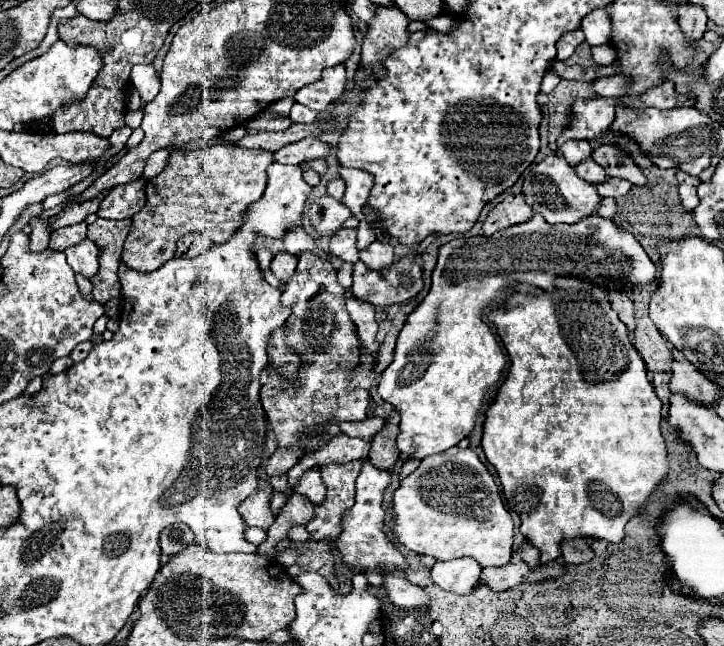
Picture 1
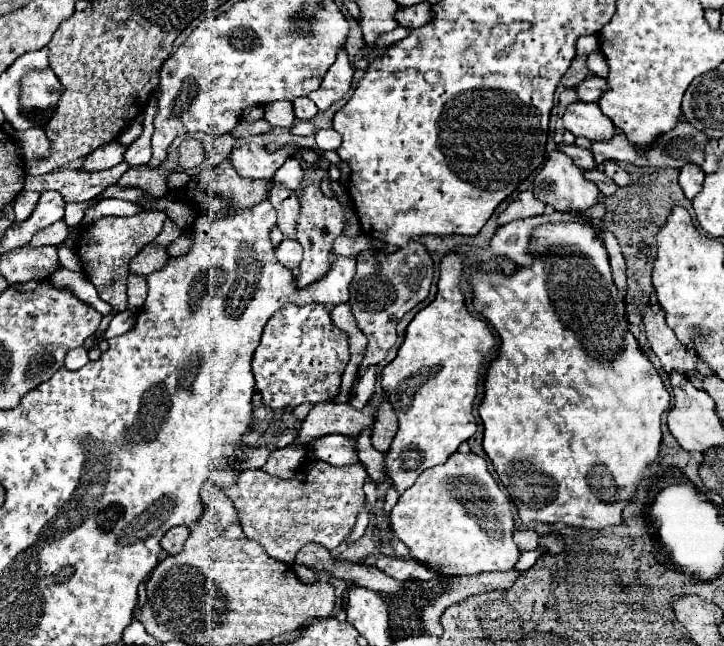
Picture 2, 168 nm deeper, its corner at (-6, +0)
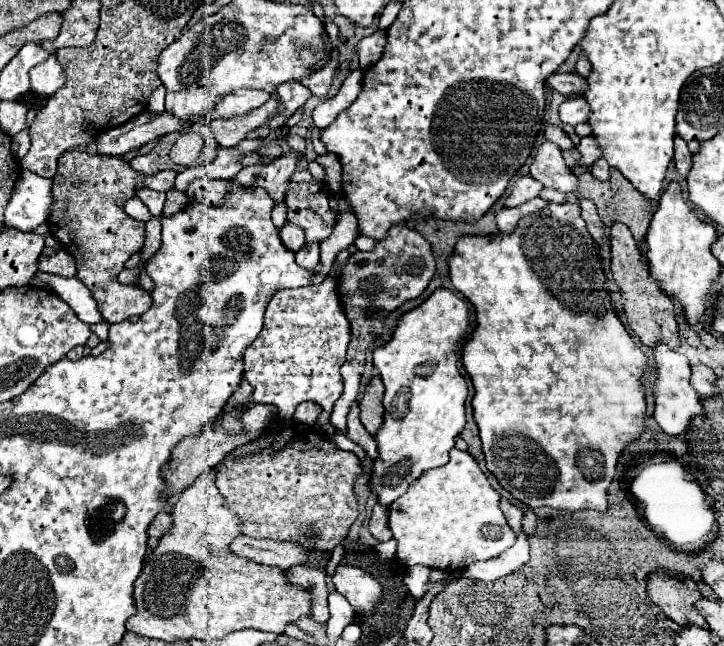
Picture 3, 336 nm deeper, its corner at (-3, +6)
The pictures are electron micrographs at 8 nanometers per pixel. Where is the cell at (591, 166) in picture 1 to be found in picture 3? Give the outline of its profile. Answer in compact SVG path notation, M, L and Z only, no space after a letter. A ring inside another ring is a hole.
M548 126L548 128L544 128L544 136L546 136L546 140L554 142L554 144L556 144L558 148L562 148L562 150L574 148L570 136L568 136L562 128L558 128L558 126Z

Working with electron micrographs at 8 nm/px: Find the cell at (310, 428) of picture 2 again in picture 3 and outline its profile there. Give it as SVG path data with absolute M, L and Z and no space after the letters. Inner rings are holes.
M304 402L304 404L300 404L300 406L296 408L294 418L296 418L298 422L310 426L310 424L314 424L314 422L320 418L320 406L314 404L314 402Z

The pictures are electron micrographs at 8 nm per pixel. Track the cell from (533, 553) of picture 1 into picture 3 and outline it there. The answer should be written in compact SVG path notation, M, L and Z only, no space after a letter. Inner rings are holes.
M502 498L500 508L502 508L502 512L504 512L506 520L508 520L508 526L510 526L516 534L518 534L518 532L522 532L522 518L524 518L524 512L522 512L520 508L512 506L506 498Z

